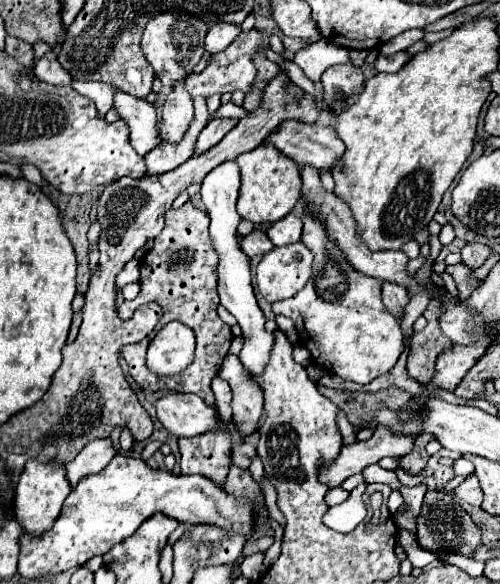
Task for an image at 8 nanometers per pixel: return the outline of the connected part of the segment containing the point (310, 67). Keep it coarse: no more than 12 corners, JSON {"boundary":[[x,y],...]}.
{"boundary":[[327,39],[297,51],[297,63],[313,83],[325,69],[351,63],[349,49]]}

